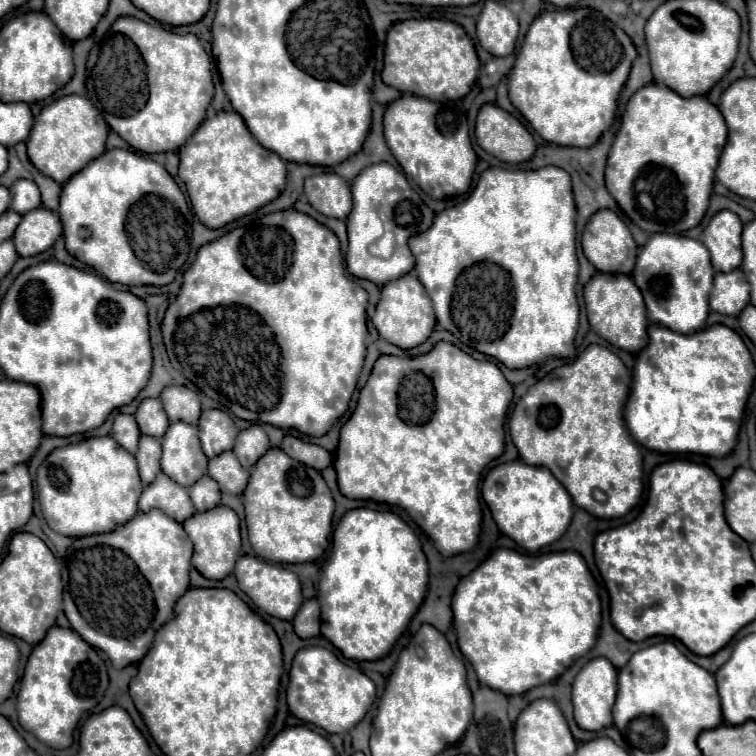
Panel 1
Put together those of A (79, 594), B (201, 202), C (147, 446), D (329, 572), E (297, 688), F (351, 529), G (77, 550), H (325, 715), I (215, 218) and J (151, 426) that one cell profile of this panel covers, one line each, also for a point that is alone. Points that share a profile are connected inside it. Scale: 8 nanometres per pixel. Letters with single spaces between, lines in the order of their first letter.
A G
B I
C
D F
E H
J

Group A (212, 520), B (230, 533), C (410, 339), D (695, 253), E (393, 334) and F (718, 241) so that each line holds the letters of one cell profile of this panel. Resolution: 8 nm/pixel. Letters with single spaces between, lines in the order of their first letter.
A B
C E
D
F

